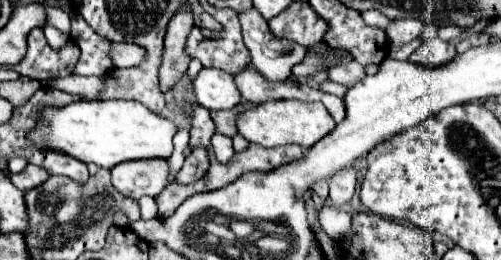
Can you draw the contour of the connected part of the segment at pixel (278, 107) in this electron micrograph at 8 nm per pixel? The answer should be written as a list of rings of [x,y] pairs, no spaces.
[[[268,100],[236,116],[238,134],[260,146],[302,144],[304,148],[310,148],[322,136],[326,136],[326,132],[330,132],[334,126],[336,122],[320,102],[302,102],[302,100]]]

